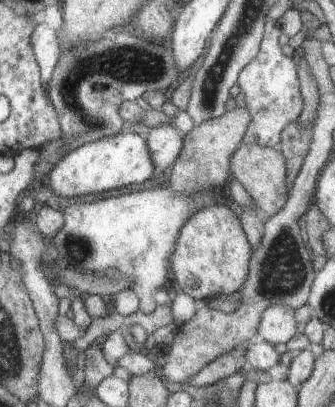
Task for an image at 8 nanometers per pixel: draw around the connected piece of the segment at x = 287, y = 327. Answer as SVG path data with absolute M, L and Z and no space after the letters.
M281 303L265 309L257 329L258 339L264 339L274 345L290 341L298 333L294 312L294 308Z

